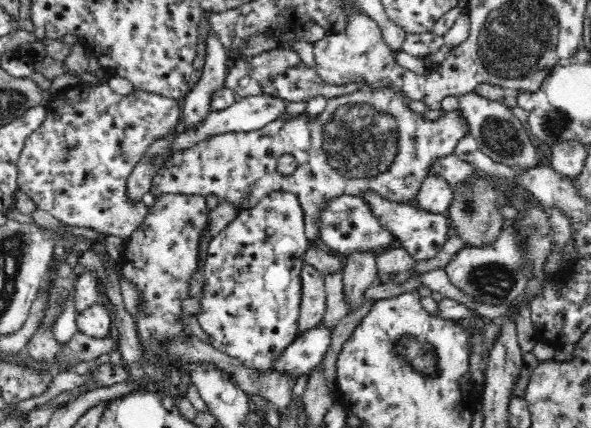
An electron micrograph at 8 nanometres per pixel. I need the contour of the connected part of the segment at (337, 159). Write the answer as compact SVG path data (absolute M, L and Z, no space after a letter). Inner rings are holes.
M398 88L362 89L336 98L328 98L325 111L318 116L302 113L298 116L281 116L257 131L218 133L208 135L192 147L180 149L161 167L154 177L151 193L156 196L183 194L184 196L209 197L214 195L218 203L228 202L240 208L250 209L264 197L276 191L292 193L298 197L304 212L304 233L309 245L326 248L321 241L321 215L330 201L342 195L363 196L376 193L387 201L404 203L416 199L429 169L443 157L453 153L456 144L469 132L467 120L458 111L448 112L437 121L429 121L409 107L404 92ZM282 155L293 155L298 163L296 171L286 177L276 171L276 163Z

